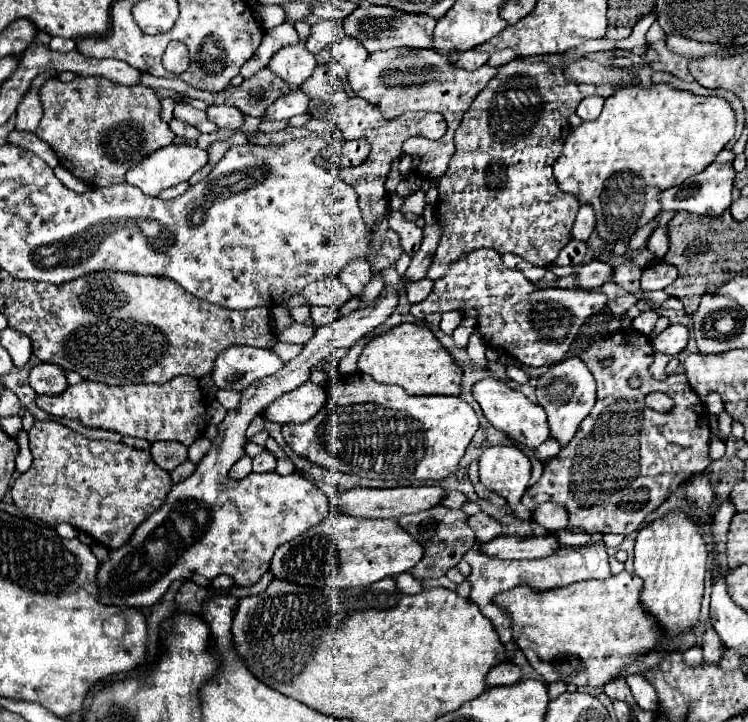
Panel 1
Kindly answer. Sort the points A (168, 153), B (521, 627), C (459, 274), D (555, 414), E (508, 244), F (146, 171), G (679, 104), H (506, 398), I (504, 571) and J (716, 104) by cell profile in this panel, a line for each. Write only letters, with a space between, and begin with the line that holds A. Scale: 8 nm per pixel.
A F
B
C
D
E
G J
H
I

